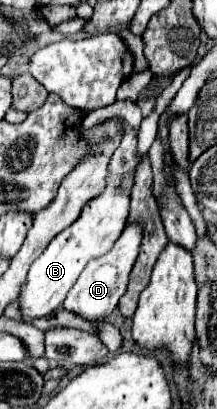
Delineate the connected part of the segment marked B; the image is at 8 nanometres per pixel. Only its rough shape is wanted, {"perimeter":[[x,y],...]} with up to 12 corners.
{"perimeter":[[125,130],[111,182],[51,240],[21,286],[23,322],[63,304],[87,262],[117,242],[129,214],[123,174],[139,166]]}

